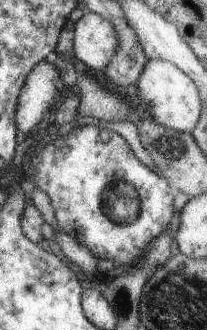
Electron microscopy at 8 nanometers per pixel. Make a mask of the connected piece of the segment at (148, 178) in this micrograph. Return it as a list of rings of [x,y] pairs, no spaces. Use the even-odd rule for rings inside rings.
[[[86,125],[80,127],[74,127],[71,133],[60,136],[59,139],[51,141],[49,145],[45,145],[39,148],[37,155],[33,161],[33,171],[35,171],[35,183],[36,187],[45,191],[51,199],[51,205],[55,210],[55,217],[57,219],[57,225],[59,231],[71,235],[81,245],[85,245],[97,259],[109,259],[115,263],[115,265],[133,264],[133,262],[145,251],[145,248],[151,243],[161,231],[165,231],[167,227],[170,227],[169,221],[171,217],[175,215],[173,208],[173,194],[171,194],[171,183],[165,178],[162,178],[157,173],[153,172],[147,165],[143,164],[133,153],[127,141],[114,130],[103,129],[97,127],[97,125]]]

